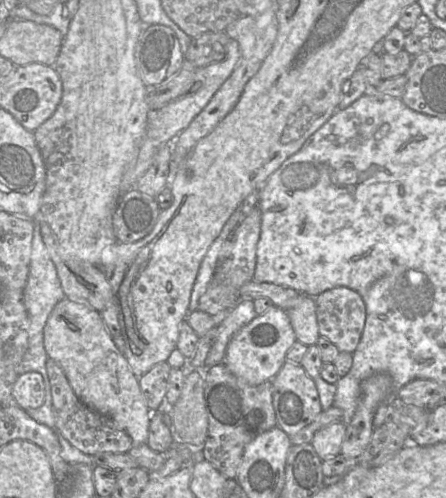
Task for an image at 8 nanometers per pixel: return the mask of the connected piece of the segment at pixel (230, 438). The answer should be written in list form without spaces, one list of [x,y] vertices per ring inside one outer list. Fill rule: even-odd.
[[[224,363],[204,369],[204,378],[204,401],[208,416],[208,434],[202,446],[204,460],[210,462],[227,479],[235,479],[245,447],[257,436],[277,426],[272,397],[273,385],[271,381],[250,385],[234,375]]]

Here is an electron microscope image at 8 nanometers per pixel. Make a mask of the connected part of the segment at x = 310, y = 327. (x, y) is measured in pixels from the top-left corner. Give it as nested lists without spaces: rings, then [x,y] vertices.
[[[300,293],[293,305],[284,310],[294,329],[296,340],[306,346],[316,345],[320,334],[315,298]]]

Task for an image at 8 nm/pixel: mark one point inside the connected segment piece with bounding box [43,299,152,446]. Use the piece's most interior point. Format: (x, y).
(75, 337)

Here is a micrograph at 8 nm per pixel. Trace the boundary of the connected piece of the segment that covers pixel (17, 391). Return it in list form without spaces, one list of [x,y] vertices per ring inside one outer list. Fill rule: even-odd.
[[[26,372],[17,376],[12,394],[18,405],[26,412],[29,408],[38,408],[44,403],[45,383],[38,372]]]

